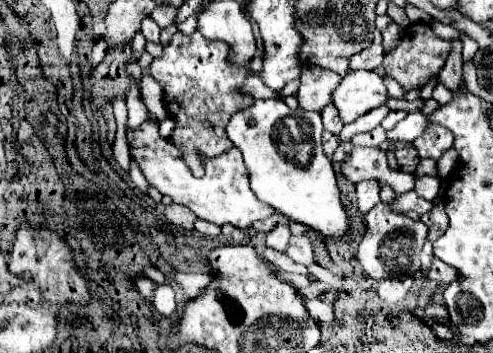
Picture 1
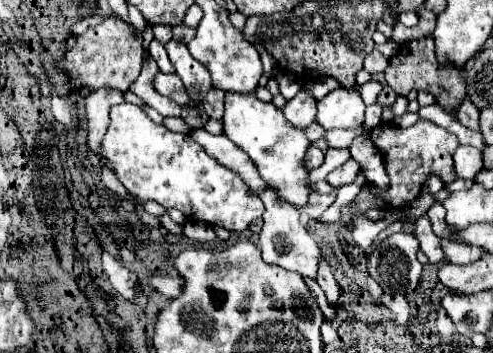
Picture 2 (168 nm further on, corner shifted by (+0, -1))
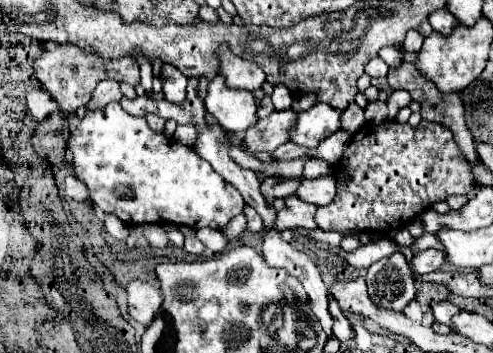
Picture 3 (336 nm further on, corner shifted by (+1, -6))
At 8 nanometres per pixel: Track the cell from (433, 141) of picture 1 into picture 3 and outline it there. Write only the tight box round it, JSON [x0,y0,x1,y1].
[316,119,476,231]

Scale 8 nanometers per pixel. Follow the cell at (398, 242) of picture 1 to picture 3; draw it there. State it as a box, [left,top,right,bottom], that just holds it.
[366,251,416,311]

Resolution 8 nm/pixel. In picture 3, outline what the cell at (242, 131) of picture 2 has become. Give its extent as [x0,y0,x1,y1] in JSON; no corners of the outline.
[206,75,258,133]

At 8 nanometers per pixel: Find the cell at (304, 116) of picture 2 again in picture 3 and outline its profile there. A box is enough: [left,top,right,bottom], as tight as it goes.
[244,111,296,151]

